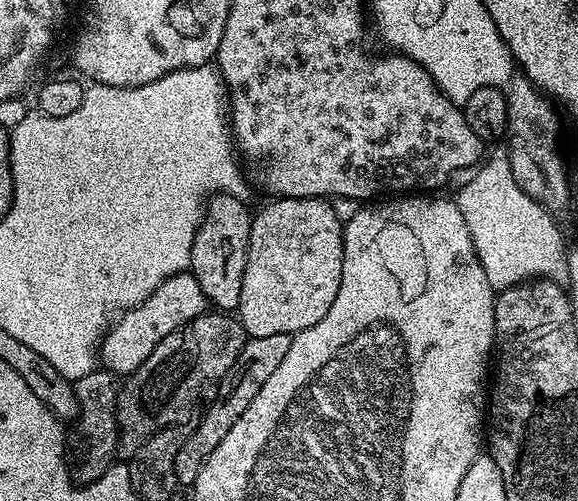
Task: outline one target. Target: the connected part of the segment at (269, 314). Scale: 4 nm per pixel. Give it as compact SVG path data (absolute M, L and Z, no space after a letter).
M275 197L259 214L257 211L251 217L248 264L244 268L244 288L240 288L240 304L236 311L236 317L249 337L293 336L324 320L328 308L332 308L332 300L336 300L336 292L340 292L343 229L343 219L326 198Z

